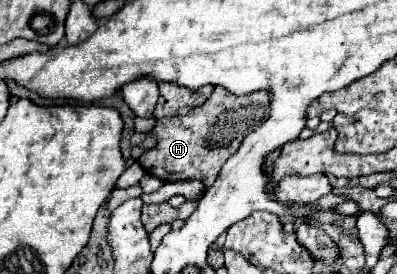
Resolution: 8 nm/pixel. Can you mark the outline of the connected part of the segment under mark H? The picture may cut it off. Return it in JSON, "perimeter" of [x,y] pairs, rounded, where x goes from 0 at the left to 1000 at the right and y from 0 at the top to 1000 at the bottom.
{"perimeter":[[[539,321],[534,350],[499,394],[484,394],[469,423],[438,423],[438,431],[408,431],[388,474],[383,496],[393,504],[393,533],[358,555],[348,591],[363,606],[363,620],[383,642],[398,642],[413,664],[448,664],[448,657],[499,657],[519,686],[529,686],[559,613],[559,599],[589,569],[589,547],[599,547],[599,526],[610,526],[610,496],[620,482],[635,482],[660,453],[660,438],[675,438],[680,423],[680,350],[670,336],[630,336],[620,350],[589,350],[569,336],[569,321]]]}

